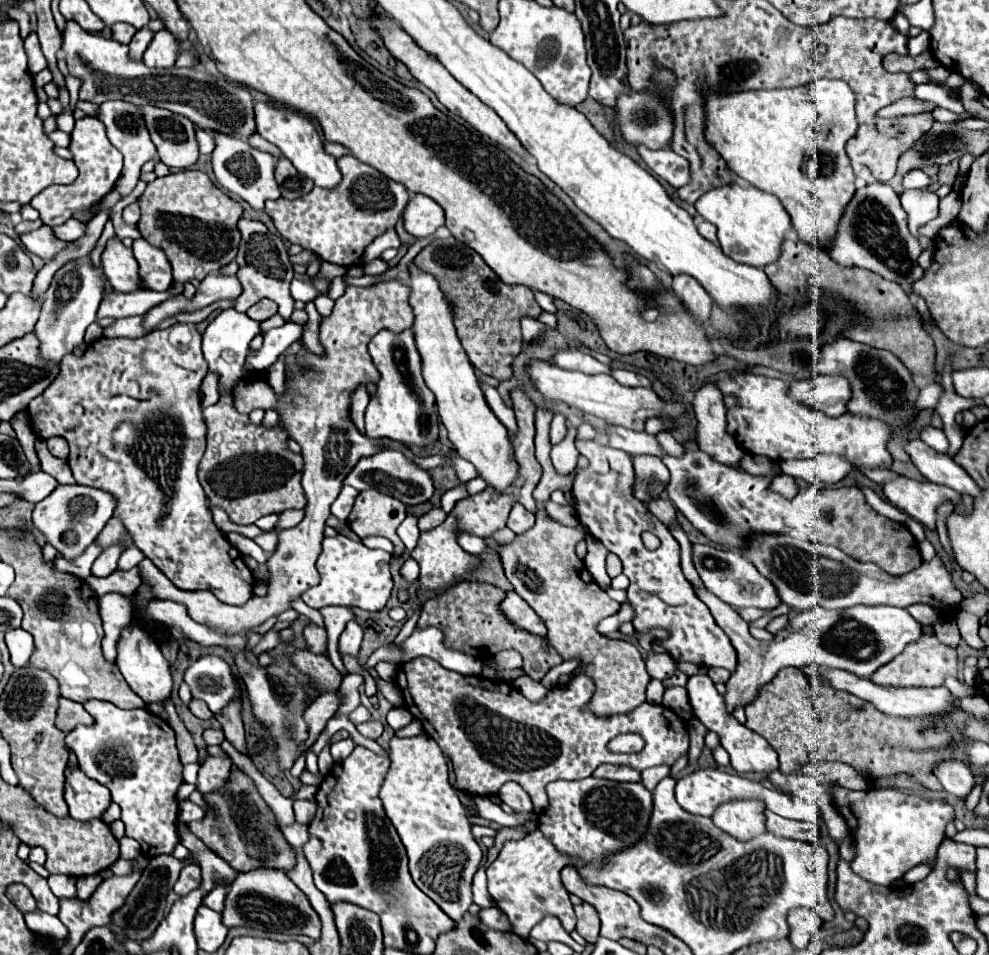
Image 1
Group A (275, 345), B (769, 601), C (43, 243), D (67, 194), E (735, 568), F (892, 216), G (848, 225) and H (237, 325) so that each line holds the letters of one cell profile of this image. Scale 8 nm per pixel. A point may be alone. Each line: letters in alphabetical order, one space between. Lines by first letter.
A
B E
C
D
F G
H

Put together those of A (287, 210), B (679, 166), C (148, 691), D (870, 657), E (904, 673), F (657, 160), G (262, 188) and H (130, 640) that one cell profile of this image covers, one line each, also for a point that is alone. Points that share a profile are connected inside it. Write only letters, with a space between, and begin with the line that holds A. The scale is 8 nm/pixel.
A
B F
C H
D
E
G

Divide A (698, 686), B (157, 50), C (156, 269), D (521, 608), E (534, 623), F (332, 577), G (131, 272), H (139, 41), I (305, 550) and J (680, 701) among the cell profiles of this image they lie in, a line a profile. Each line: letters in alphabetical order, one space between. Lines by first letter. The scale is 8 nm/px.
A
B
C
D E
F
G
H
I
J

